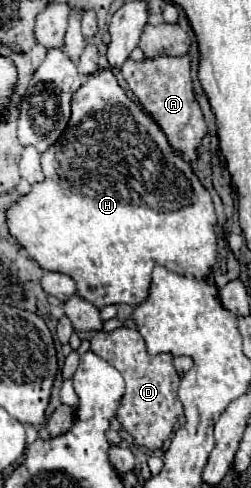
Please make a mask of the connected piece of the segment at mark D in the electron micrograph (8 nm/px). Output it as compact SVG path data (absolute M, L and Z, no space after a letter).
M118 328L114 332L96 332L96 336L90 340L92 352L110 362L126 380L126 394L122 398L122 406L118 410L118 422L122 428L140 444L150 450L162 448L164 440L172 434L172 428L182 414L182 404L178 400L178 384L180 378L174 372L172 356L170 354L158 354L150 356L146 352L144 340L134 328Z

